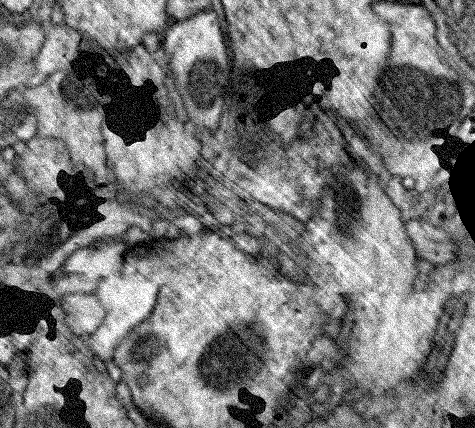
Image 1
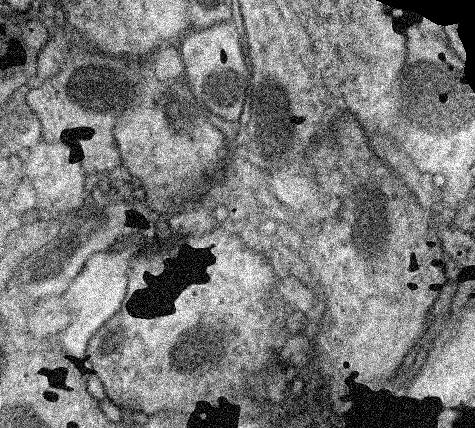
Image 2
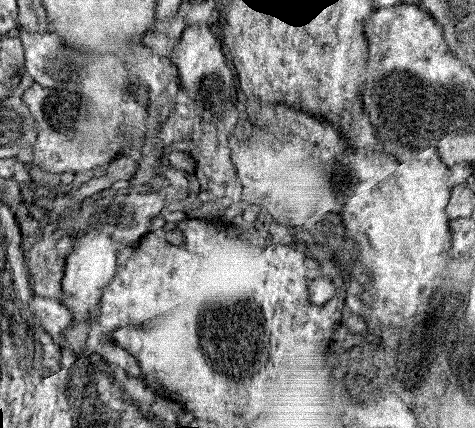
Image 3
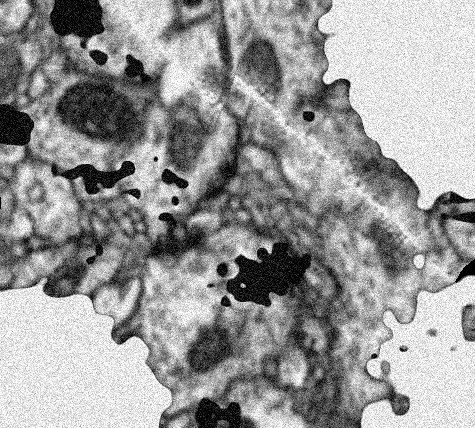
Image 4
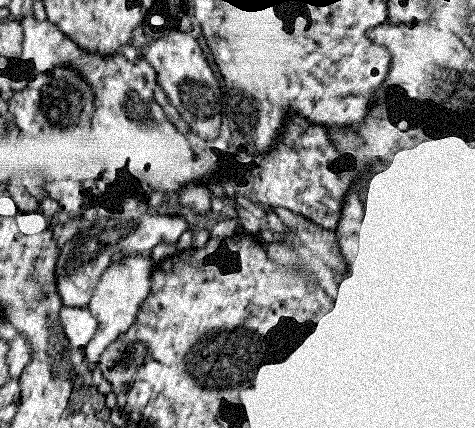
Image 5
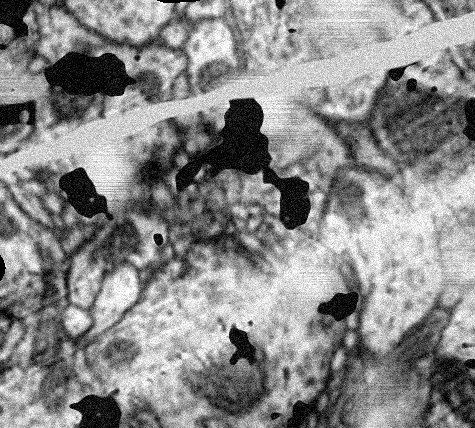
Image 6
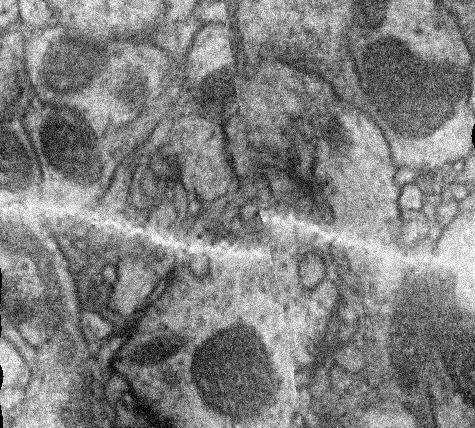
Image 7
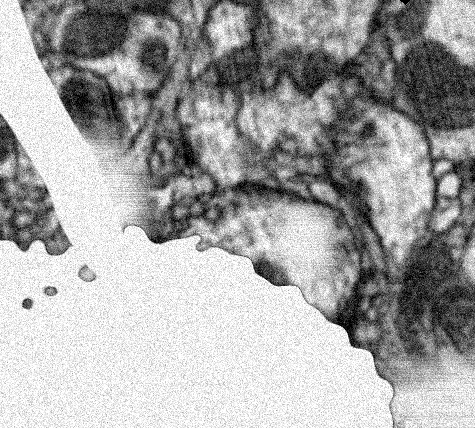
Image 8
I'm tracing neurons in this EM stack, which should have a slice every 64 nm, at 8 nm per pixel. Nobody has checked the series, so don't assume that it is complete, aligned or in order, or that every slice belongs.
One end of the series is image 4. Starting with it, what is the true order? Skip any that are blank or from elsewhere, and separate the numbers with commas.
4, 2, 1, 5, 6, 3, 7, 8

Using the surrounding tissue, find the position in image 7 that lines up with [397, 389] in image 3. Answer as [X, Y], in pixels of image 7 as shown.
[394, 389]

